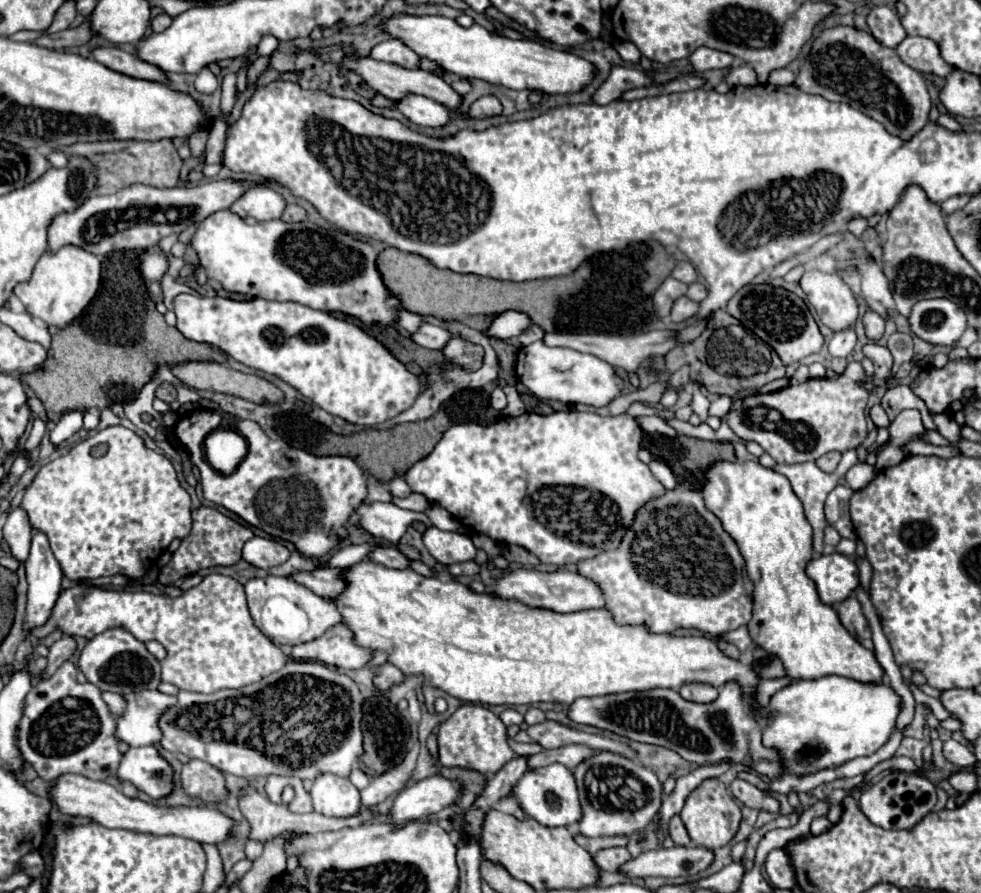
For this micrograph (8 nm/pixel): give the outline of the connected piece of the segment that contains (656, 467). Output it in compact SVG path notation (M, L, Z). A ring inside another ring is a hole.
M654 460L654 462L650 462L650 470L652 470L652 474L654 474L668 490L676 488L676 480L674 480L674 476L672 476L672 472L668 470L666 464L660 464L658 460Z

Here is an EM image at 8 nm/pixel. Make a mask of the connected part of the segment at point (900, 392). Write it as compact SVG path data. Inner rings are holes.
M894 384L894 386L888 386L886 388L886 394L882 398L882 406L888 414L888 418L892 420L898 412L906 410L906 408L914 408L914 410L920 410L921 416L924 418L924 427L927 430L937 430L932 417L930 416L928 409L924 406L924 402L912 394L912 390L904 384Z

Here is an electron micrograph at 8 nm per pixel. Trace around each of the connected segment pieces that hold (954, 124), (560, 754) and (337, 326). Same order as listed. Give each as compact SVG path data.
M949 113L941 114L937 119L936 123L953 132L958 132L959 130L962 131L961 125L958 123L955 117Z
M564 746L564 748L556 748L556 750L546 750L542 754L532 754L528 756L528 768L542 768L548 764L564 764L568 770L574 770L582 760L590 758L594 754L594 750L586 748L586 746Z
M178 294L174 298L174 314L176 328L188 340L212 344L250 368L278 376L322 410L364 428L372 428L374 424L382 424L398 416L414 404L422 390L416 376L410 374L402 362L398 362L380 342L376 342L376 338L368 336L362 328L298 302L270 302L262 298L232 300L222 296L208 298L200 294Z

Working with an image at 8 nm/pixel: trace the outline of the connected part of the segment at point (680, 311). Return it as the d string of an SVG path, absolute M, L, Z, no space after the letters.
M680 296L680 298L674 302L674 308L672 308L670 318L672 318L672 322L676 322L676 324L678 324L678 322L686 322L686 320L690 320L692 316L696 316L698 308L700 308L698 302L694 302L694 300L686 298L686 296Z

